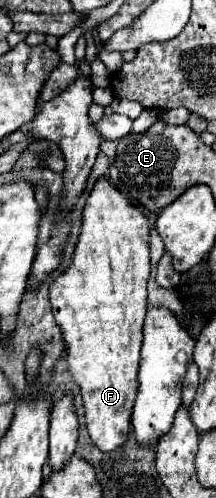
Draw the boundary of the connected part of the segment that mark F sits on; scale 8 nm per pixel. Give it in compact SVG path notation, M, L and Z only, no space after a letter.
M100 176L82 208L82 228L70 266L50 284L54 318L68 346L68 370L80 388L86 428L92 442L112 452L126 442L130 430L130 410L138 390L138 364L142 348L142 324L146 316L146 282L150 278L150 224L142 210L132 204L106 176Z

